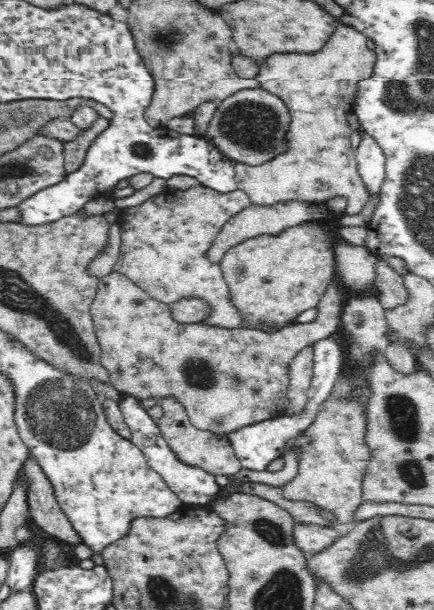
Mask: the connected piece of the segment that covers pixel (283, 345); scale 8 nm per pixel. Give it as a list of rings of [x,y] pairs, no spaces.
[[[113,270],[99,278],[97,294],[91,304],[91,317],[101,350],[101,363],[109,372],[110,383],[117,391],[131,394],[139,400],[173,396],[183,404],[196,428],[227,435],[242,427],[280,416],[280,405],[287,399],[285,391],[291,361],[306,345],[325,339],[339,329],[345,299],[347,293],[338,285],[335,274],[317,305],[315,320],[310,323],[293,324],[276,332],[245,327],[231,329],[202,322],[177,323],[172,318],[169,305],[151,298],[127,276]]]

